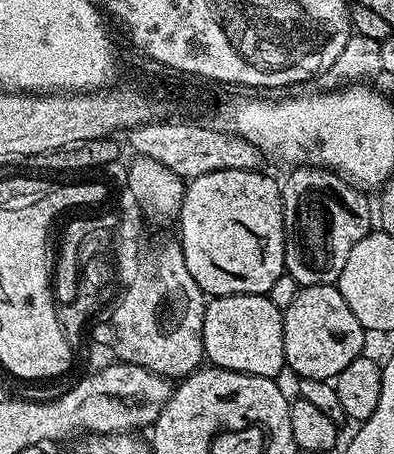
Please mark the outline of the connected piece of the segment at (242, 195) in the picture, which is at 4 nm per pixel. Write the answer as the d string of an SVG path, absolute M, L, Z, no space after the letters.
M222 170L197 176L186 183L179 209L177 242L183 248L185 268L204 295L266 294L285 273L283 269L283 191L278 181L258 170Z

